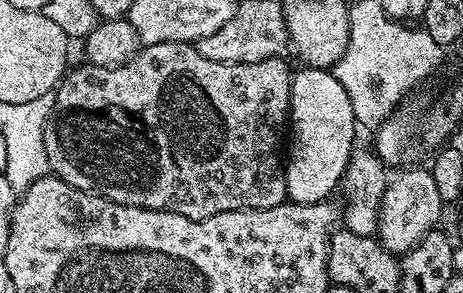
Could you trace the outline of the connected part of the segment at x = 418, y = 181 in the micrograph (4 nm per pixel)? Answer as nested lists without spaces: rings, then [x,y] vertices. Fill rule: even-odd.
[[[407,167],[390,178],[383,202],[379,208],[377,240],[383,248],[396,255],[408,253],[431,229],[440,224],[439,216],[445,209],[441,194],[433,183],[433,175],[427,167]]]

